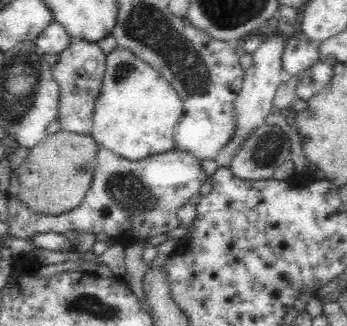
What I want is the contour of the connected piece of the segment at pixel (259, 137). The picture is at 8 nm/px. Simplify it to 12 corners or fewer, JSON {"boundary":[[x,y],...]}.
{"boundary":[[262,124],[232,155],[236,178],[264,180],[290,159],[290,136]]}

